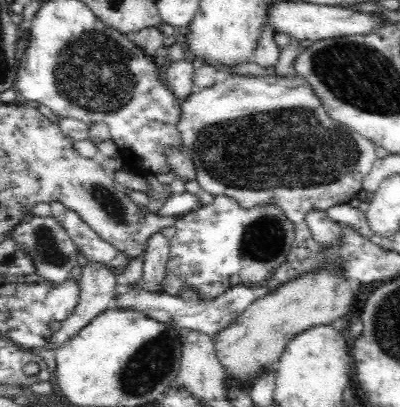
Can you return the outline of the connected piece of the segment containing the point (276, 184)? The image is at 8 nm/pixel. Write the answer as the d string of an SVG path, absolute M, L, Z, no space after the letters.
M294 68L290 70L288 76L277 76L276 74L272 76L228 75L224 81L215 81L214 85L200 89L196 93L191 93L186 99L182 100L177 130L183 149L193 155L197 181L202 191L208 192L214 197L226 196L230 200L234 200L244 210L258 208L259 206L276 206L294 223L295 228L306 224L305 215L308 211L327 211L328 208L349 204L352 199L358 198L358 195L363 190L364 177L370 173L373 164L378 159L374 151L375 145L360 133L356 133L353 129L345 127L345 125L332 119L324 111L319 97L311 89L310 84L299 73L296 73Z

